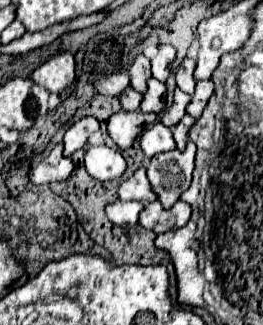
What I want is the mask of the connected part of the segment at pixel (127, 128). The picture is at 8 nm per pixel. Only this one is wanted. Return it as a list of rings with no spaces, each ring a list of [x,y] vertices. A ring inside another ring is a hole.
[[[140,110],[136,112],[118,112],[112,114],[108,120],[108,134],[118,144],[120,150],[126,150],[134,144],[136,136],[142,134],[150,124],[154,124],[156,114],[144,114]]]

